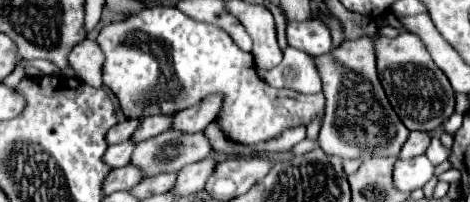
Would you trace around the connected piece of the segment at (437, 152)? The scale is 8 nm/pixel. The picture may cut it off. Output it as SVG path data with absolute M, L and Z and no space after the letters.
M437 135L433 137L433 141L431 141L429 149L425 151L427 159L429 159L433 165L439 165L439 163L447 161L447 159L449 159L449 153L451 153L451 151L449 151L447 147L443 147L443 145L441 145L441 141L439 141L439 137L437 137Z

